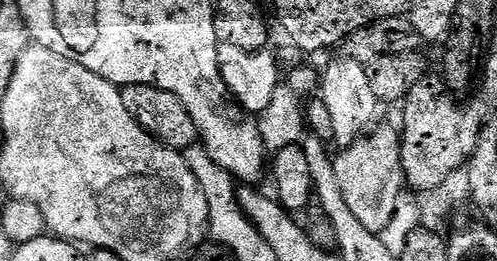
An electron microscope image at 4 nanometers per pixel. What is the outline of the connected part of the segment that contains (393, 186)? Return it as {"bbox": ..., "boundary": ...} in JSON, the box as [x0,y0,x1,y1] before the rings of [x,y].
{"bbox":[333,126,404,233],"boundary":[[[375,126],[373,130],[362,136],[351,145],[341,148],[333,156],[333,182],[340,193],[344,193],[344,201],[348,201],[348,209],[360,220],[364,229],[380,233],[392,221],[396,213],[396,205],[403,198],[404,176],[402,173],[402,140],[399,132],[390,127]]]}

